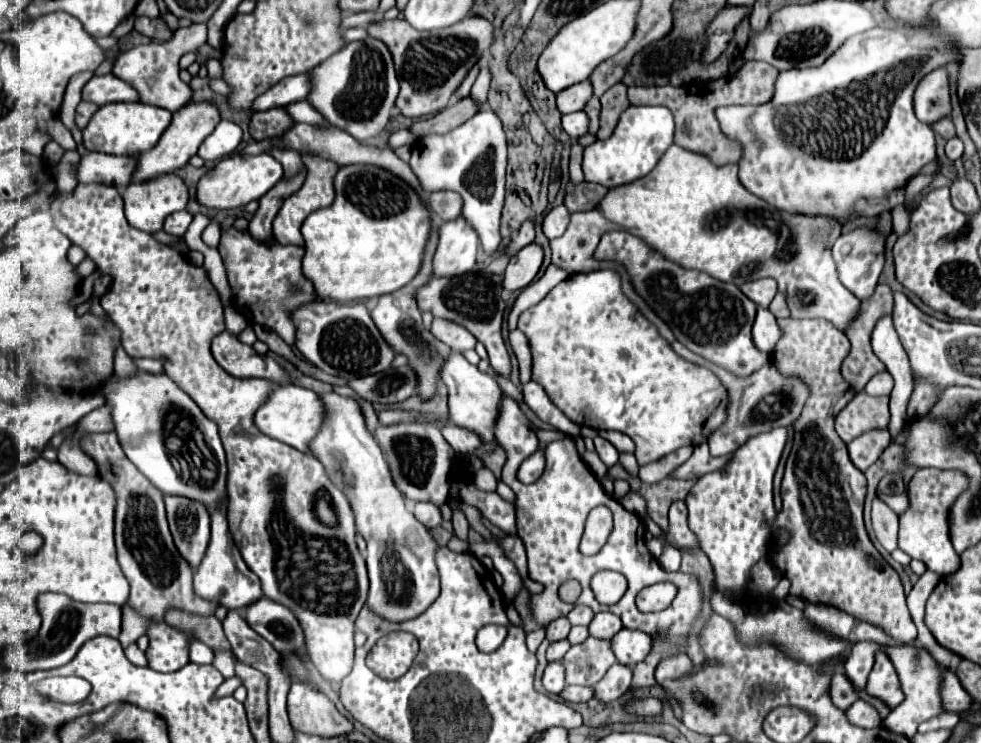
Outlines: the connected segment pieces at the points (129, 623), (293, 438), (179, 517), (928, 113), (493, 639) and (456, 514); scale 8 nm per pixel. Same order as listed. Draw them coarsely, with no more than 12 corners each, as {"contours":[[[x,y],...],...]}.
{"contours":[[[123,605],[121,645],[127,649],[147,629],[147,621]],[[281,387],[255,413],[267,437],[311,453],[325,403]],[[163,499],[173,541],[197,569],[209,543],[209,509]],[[935,69],[915,91],[915,115],[931,125],[951,117],[947,69]],[[482,627],[476,635],[477,647],[485,653],[503,643],[507,627]],[[453,507],[453,529],[461,541],[467,541],[469,523]]]}

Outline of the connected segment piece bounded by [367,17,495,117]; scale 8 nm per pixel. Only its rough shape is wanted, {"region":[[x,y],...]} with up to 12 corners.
{"region":[[483,17],[437,31],[369,25],[393,55],[405,117],[445,109],[495,39]]}

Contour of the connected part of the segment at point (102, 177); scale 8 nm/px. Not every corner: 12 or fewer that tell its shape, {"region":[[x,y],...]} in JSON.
{"region":[[85,153],[75,165],[77,183],[131,181],[137,159]]}

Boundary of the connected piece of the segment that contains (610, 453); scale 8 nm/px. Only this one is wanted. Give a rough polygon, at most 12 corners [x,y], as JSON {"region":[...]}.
{"region":[[595,437],[601,461],[607,467],[619,463],[619,453],[603,437]]}

